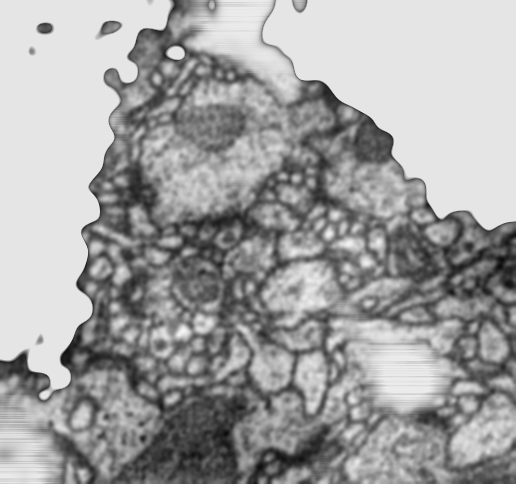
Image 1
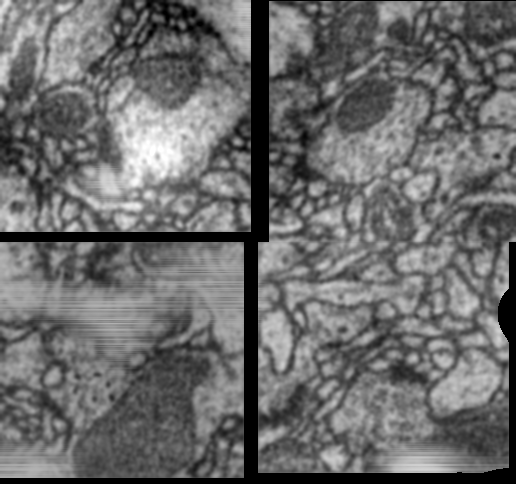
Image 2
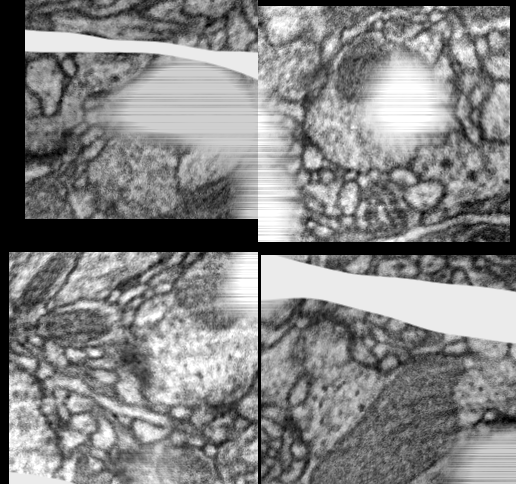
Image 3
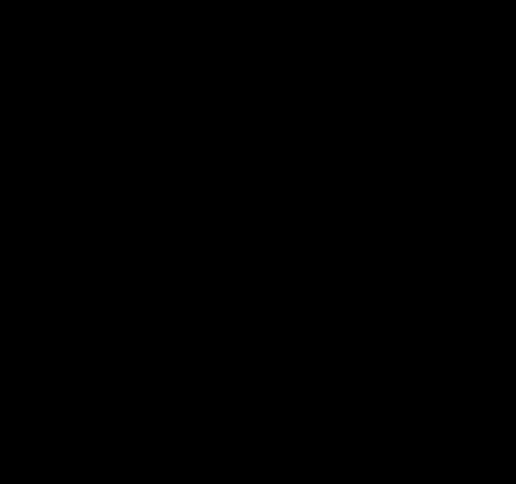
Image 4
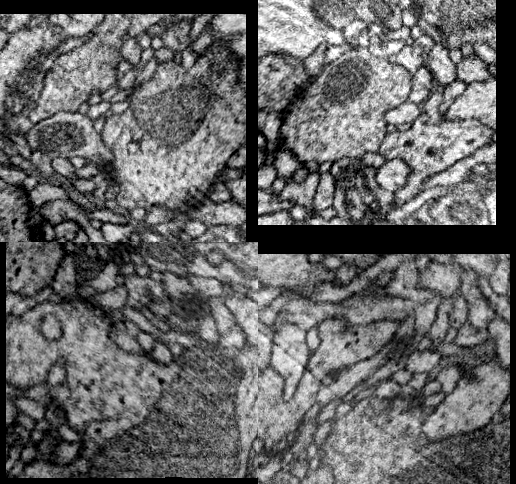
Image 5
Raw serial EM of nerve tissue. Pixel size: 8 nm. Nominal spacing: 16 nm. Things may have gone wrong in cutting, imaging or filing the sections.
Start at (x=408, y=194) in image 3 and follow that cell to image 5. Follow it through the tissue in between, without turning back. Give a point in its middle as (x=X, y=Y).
(x=393, y=173)

